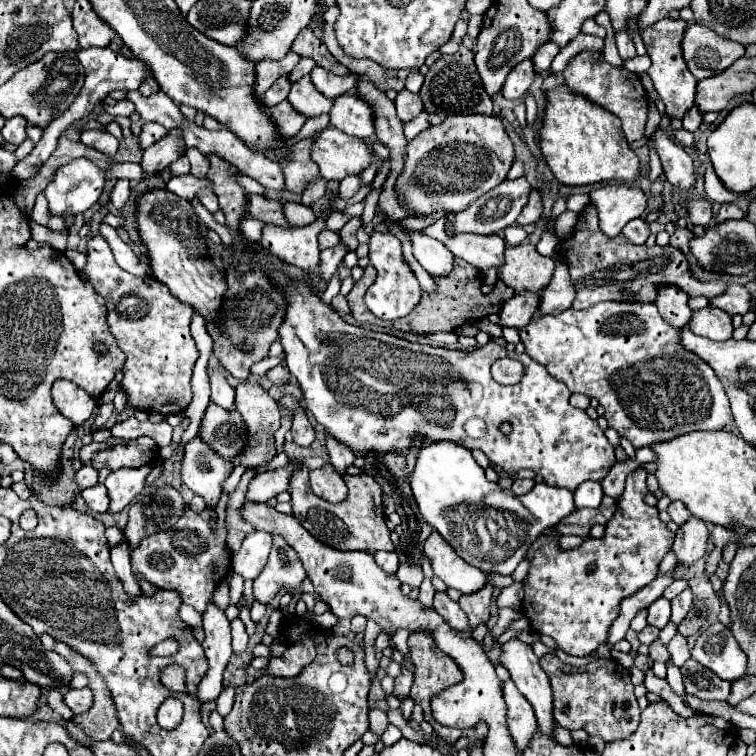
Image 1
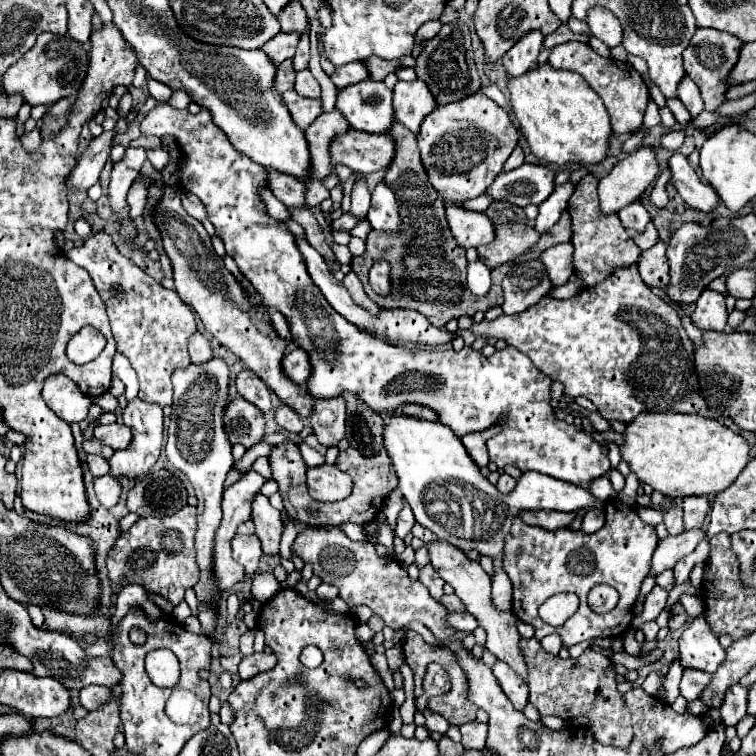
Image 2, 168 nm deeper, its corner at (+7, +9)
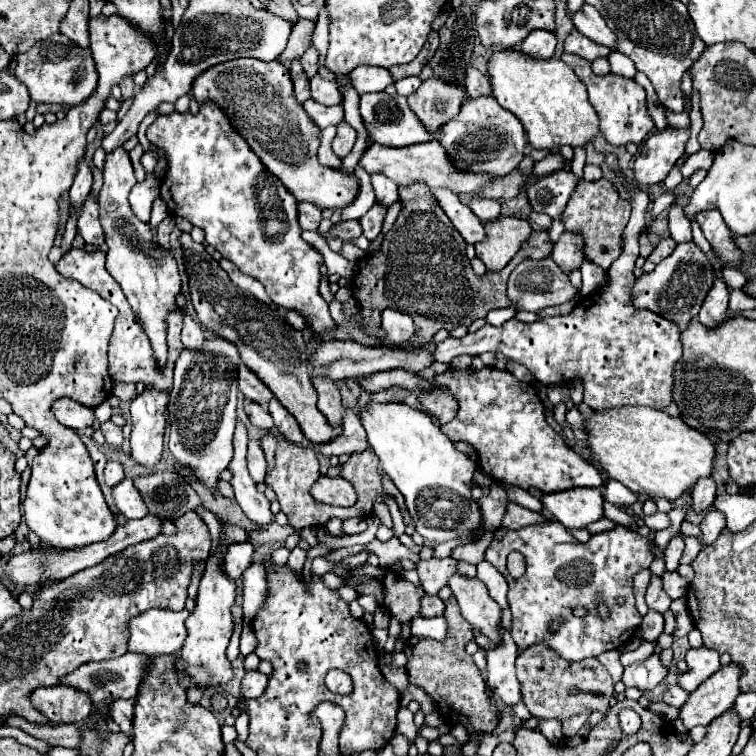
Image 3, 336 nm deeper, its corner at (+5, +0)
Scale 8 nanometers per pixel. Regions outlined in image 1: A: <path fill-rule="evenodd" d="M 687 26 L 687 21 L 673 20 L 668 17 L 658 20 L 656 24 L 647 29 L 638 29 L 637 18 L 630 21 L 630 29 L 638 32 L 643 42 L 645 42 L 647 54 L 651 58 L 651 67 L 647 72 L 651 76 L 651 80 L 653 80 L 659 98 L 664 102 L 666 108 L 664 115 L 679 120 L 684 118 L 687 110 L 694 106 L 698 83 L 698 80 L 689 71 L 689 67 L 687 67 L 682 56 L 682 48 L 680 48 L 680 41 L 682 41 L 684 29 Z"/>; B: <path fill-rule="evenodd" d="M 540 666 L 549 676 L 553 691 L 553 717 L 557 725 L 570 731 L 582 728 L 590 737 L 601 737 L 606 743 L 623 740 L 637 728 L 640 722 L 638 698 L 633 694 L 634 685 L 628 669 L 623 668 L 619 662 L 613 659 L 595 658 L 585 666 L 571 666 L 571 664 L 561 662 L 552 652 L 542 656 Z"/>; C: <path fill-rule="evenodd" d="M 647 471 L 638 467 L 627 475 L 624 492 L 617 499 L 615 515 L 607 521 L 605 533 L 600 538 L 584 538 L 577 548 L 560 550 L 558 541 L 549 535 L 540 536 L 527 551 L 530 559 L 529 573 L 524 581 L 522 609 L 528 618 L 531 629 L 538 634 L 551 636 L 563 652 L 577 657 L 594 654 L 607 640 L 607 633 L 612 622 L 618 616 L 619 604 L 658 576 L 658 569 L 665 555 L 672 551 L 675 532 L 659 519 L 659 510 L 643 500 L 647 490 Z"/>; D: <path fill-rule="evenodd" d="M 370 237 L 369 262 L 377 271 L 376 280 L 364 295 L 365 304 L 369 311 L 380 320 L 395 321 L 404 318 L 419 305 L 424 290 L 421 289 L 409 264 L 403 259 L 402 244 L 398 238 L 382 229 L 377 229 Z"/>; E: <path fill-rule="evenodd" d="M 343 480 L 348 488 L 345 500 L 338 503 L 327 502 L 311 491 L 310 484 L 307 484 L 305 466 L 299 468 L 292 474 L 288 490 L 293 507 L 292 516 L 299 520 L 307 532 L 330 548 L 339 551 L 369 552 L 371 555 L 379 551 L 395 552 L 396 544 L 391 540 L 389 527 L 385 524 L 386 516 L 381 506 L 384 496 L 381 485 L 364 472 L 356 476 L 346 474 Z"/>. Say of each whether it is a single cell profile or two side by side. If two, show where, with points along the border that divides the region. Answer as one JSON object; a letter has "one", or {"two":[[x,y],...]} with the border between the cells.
{"A":"one","B":"one","C":"one","D":"one","E":"one"}

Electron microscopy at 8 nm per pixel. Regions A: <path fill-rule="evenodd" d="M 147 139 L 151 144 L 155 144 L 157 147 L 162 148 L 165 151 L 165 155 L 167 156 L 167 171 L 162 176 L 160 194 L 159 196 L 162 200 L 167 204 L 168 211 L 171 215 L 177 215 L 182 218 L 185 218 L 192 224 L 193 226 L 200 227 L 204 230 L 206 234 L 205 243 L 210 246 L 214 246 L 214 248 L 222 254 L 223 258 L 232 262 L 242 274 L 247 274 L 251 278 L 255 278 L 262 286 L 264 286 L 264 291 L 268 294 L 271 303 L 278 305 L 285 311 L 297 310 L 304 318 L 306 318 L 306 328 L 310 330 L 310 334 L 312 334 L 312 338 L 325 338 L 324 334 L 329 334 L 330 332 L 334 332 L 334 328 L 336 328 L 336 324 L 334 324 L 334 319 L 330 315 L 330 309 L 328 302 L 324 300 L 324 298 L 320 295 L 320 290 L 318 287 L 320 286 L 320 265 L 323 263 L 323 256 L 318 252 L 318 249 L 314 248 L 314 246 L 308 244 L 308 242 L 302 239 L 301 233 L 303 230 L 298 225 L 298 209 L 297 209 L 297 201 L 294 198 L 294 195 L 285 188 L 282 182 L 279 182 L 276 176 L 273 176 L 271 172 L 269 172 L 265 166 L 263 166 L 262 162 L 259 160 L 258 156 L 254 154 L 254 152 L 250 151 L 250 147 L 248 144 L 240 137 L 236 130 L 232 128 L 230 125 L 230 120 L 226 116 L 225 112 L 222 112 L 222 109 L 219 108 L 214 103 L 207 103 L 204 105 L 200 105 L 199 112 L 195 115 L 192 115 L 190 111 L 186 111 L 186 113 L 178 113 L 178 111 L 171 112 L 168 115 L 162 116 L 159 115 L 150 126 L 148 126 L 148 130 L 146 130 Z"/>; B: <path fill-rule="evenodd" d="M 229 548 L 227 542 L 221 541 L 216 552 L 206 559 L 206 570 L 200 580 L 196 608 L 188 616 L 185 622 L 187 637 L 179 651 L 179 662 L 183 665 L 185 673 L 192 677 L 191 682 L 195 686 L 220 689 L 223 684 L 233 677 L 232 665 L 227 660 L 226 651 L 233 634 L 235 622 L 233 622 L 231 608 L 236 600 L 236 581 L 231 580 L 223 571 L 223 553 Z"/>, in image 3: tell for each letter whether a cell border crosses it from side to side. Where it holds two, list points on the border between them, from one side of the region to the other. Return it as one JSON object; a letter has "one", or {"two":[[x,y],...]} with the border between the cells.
{"A":"one","B":"one"}

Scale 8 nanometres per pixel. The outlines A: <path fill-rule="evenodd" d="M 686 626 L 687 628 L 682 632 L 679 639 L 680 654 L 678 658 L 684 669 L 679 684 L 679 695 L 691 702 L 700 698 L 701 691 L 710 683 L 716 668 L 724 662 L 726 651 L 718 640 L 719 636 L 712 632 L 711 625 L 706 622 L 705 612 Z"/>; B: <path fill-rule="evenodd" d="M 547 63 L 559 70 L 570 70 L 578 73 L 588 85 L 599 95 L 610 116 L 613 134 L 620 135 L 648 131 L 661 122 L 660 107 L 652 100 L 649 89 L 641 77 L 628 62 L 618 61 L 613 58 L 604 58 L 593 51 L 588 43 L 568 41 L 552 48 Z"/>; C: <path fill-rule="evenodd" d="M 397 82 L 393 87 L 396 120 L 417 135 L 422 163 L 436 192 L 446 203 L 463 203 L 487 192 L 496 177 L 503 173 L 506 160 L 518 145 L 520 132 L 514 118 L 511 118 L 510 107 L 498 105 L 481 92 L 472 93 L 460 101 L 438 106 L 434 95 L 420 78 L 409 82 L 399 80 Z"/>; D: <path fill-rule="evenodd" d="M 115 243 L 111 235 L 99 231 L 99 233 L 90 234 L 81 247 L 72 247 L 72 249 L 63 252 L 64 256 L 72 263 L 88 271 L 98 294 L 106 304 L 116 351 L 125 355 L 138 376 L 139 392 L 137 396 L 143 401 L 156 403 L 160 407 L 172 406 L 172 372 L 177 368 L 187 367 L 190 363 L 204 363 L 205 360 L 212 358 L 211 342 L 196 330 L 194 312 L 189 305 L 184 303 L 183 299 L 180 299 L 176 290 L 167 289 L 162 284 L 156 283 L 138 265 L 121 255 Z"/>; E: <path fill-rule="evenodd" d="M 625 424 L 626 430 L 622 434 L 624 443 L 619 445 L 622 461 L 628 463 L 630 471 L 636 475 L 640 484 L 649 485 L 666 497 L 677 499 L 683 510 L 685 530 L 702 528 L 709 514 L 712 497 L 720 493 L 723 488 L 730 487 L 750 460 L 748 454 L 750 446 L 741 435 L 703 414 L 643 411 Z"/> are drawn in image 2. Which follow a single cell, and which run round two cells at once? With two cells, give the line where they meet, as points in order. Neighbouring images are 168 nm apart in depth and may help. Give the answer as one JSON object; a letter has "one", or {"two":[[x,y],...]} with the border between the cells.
{"A":{"two":[[684,669],[703,670],[711,674]]},"B":{"two":[[650,96],[643,112],[642,122],[630,133]]},"C":{"two":[[437,105],[421,122],[417,136]]},"D":{"two":[[196,330],[187,339],[187,353],[191,362]]},"E":{"two":[[710,499],[703,494],[687,494],[679,502]]}}

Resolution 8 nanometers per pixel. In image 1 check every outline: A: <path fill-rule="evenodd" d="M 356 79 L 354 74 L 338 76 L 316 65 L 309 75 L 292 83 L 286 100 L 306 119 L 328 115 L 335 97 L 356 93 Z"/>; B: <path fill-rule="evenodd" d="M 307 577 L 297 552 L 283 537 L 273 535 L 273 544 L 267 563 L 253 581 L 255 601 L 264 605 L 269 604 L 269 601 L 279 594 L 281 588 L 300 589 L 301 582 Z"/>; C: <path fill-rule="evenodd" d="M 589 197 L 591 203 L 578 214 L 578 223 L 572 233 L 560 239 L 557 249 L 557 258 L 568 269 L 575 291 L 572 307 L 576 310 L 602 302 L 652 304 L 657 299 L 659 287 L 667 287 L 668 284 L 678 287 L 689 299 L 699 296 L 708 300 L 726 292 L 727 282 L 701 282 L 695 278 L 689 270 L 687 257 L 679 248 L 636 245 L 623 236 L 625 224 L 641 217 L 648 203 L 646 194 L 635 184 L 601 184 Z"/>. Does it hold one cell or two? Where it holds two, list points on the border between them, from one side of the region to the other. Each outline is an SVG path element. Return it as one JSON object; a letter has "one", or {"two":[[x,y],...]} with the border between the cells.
{"A":{"two":[[309,75],[310,82],[324,95],[332,99]]},"B":"one","C":{"two":[[591,203],[595,209],[599,230],[604,235],[608,238],[613,238],[622,233]]}}

